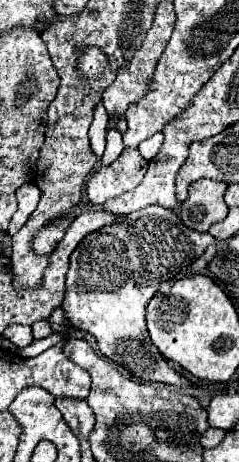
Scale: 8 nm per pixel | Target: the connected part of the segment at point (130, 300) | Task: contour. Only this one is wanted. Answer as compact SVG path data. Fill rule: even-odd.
M147 206L119 216L113 224L87 234L73 250L61 308L75 328L89 330L89 334L97 338L97 348L103 356L123 366L129 374L149 382L189 386L189 382L177 374L153 346L145 328L145 308L157 294L161 282L171 280L177 274L181 276L181 272L215 242L217 240L211 234L187 228L173 210L161 206Z

